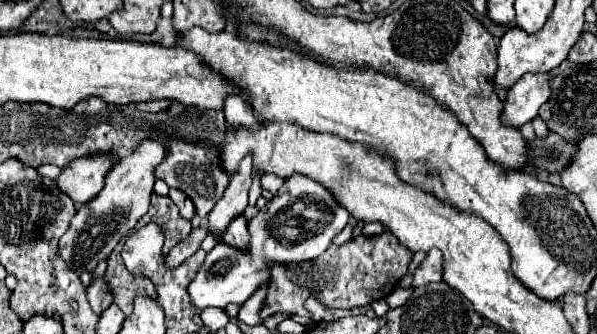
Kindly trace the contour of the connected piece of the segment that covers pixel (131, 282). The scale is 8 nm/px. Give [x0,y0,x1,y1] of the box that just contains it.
[105,241,157,315]

